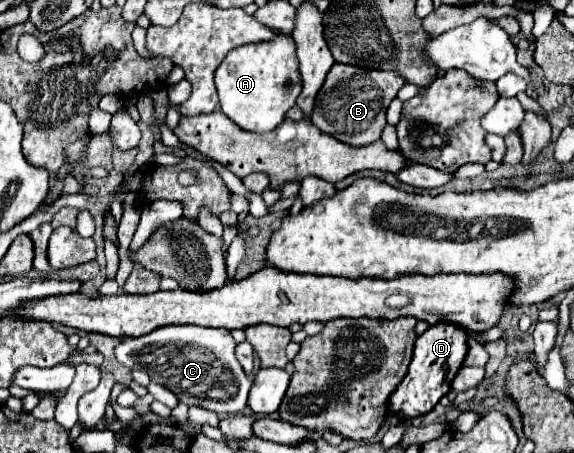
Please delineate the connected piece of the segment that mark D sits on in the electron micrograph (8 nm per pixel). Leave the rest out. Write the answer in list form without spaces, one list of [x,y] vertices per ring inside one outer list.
[[[437,323],[429,327],[415,341],[415,351],[413,351],[413,361],[409,365],[409,373],[405,375],[397,391],[387,401],[387,413],[399,419],[413,419],[413,417],[429,413],[439,403],[439,399],[447,395],[451,379],[463,365],[465,355],[467,355],[467,331],[455,325],[447,325],[447,323]]]

